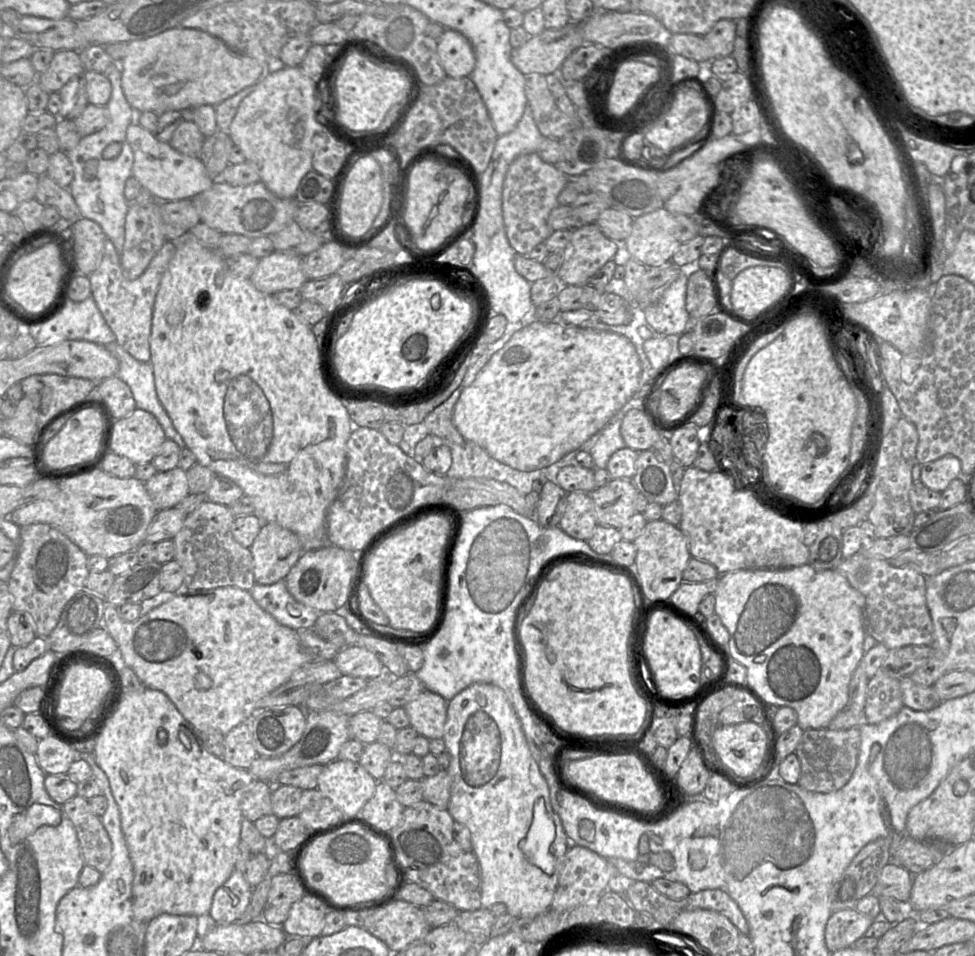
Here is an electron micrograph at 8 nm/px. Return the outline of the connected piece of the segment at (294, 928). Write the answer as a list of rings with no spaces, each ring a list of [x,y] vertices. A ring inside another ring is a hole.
[[[303,896],[294,902],[282,925],[287,938],[311,938],[321,936],[328,911],[321,901]]]

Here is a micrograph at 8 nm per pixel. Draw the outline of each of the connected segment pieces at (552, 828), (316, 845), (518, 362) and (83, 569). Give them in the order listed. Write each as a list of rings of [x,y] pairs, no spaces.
[[[474,683],[458,693],[447,704],[443,740],[446,751],[451,755],[450,766],[446,769],[452,777],[451,795],[447,810],[455,821],[464,824],[471,833],[472,850],[477,857],[481,873],[482,907],[490,908],[496,903],[504,903],[507,907],[507,913],[516,918],[535,917],[549,910],[563,868],[564,857],[571,843],[564,832],[559,816],[551,806],[548,784],[532,757],[519,718],[505,692],[494,684]]]
[[[352,824],[308,843],[296,860],[296,867],[309,890],[321,894],[332,905],[344,905],[379,898],[386,893],[384,871],[387,858],[388,849],[384,840],[375,837],[360,825]]]
[[[540,320],[527,324],[515,332],[506,344],[494,353],[479,371],[474,381],[463,389],[453,409],[453,424],[467,441],[482,447],[487,453],[512,468],[533,471],[548,467],[579,447],[591,436],[599,433],[614,414],[627,403],[641,387],[641,362],[634,344],[624,335],[610,330],[582,329],[565,321],[543,323]]]
[[[34,523],[20,527],[21,546],[8,580],[13,611],[28,612],[34,619],[37,636],[48,637],[57,626],[66,604],[82,589],[90,573],[88,555],[58,529]]]

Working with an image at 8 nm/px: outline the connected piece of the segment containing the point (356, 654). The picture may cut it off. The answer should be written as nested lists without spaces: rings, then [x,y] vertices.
[[[362,647],[341,649],[333,661],[342,675],[373,679],[388,673],[382,662],[372,652]]]

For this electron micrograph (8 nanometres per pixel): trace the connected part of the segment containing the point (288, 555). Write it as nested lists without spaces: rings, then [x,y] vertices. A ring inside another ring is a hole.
[[[263,523],[249,549],[254,561],[255,581],[263,585],[285,580],[285,577],[303,553],[303,547],[298,536],[276,523]]]

